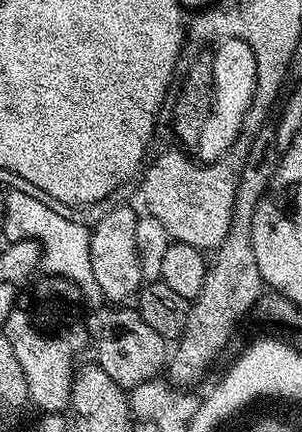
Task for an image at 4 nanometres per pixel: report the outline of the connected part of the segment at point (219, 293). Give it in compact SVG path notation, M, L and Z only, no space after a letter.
M262 128L247 152L247 160L240 163L239 188L235 192L233 219L227 236L221 241L211 258L207 276L203 280L203 292L192 299L187 316L187 324L167 362L167 378L174 387L189 388L209 370L209 365L221 354L221 349L229 342L233 329L241 322L241 317L252 311L253 305L263 292L259 264L255 261L253 247L253 217L261 197L269 188L273 173L277 171L279 151L275 144L276 129Z

